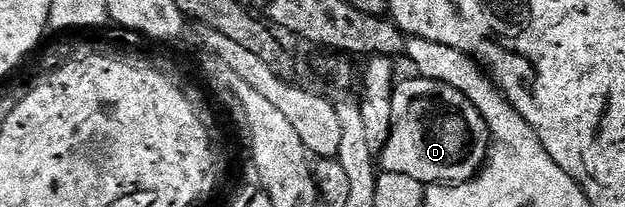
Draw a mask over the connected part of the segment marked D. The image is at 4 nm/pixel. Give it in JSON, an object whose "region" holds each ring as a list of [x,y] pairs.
{"region":[[[412,77],[413,79],[405,79],[396,84],[393,88],[393,100],[391,101],[391,129],[389,136],[385,142],[385,147],[379,153],[379,167],[381,171],[387,173],[403,173],[406,177],[415,177],[415,181],[426,185],[452,185],[454,183],[466,183],[468,179],[475,178],[481,168],[485,165],[485,160],[489,158],[489,149],[491,146],[491,136],[489,134],[489,126],[483,121],[483,117],[479,113],[479,109],[475,109],[475,105],[471,105],[471,101],[467,101],[467,97],[463,97],[463,93],[459,93],[451,85],[440,83],[434,79],[422,79],[420,77]]]}

